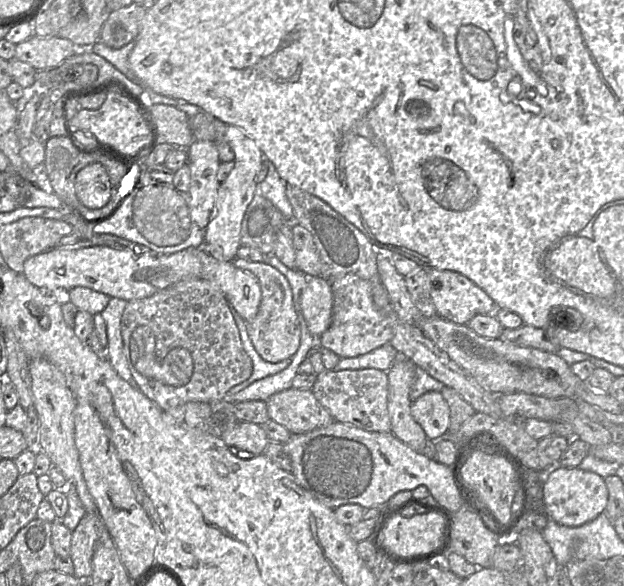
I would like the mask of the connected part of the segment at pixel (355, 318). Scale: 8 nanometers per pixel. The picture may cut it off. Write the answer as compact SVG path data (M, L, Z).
M346 274L329 281L333 293L332 321L319 337L320 345L340 358L351 358L388 344L394 335L394 314L381 280L372 283L356 275Z

